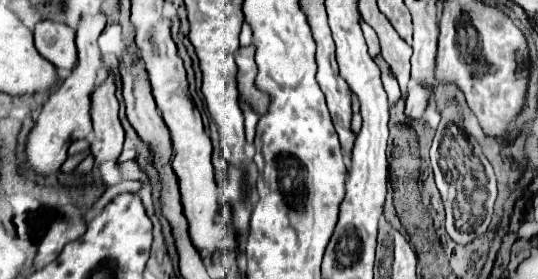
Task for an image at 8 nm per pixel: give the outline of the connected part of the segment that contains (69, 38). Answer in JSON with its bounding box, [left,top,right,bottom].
[34,21,76,79]

